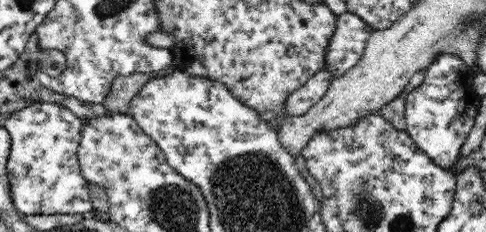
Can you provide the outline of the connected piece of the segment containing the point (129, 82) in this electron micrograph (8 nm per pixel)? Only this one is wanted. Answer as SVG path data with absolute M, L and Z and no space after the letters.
M164 69L164 71L156 71L156 73L136 73L133 75L120 75L112 82L110 93L104 101L104 107L108 113L124 113L129 112L130 103L139 93L140 89L148 83L148 81L165 77L175 73L175 69Z

